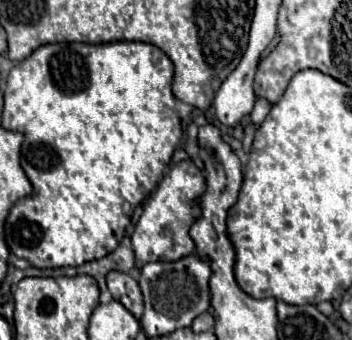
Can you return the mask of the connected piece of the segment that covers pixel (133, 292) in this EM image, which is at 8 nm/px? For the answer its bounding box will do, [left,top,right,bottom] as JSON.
[107,271,143,321]

